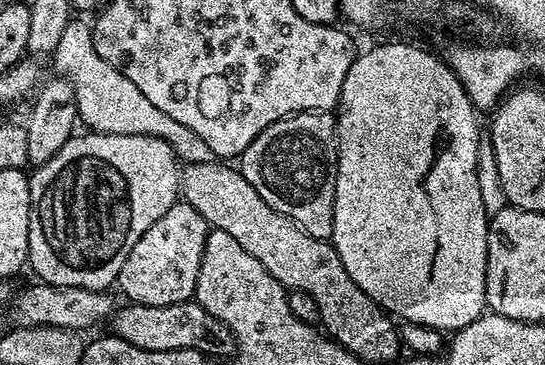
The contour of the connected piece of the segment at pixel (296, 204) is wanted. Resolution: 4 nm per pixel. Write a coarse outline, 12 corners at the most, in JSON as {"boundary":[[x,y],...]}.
{"boundary":[[293,114],[239,155],[275,212],[332,239],[337,123]]}

